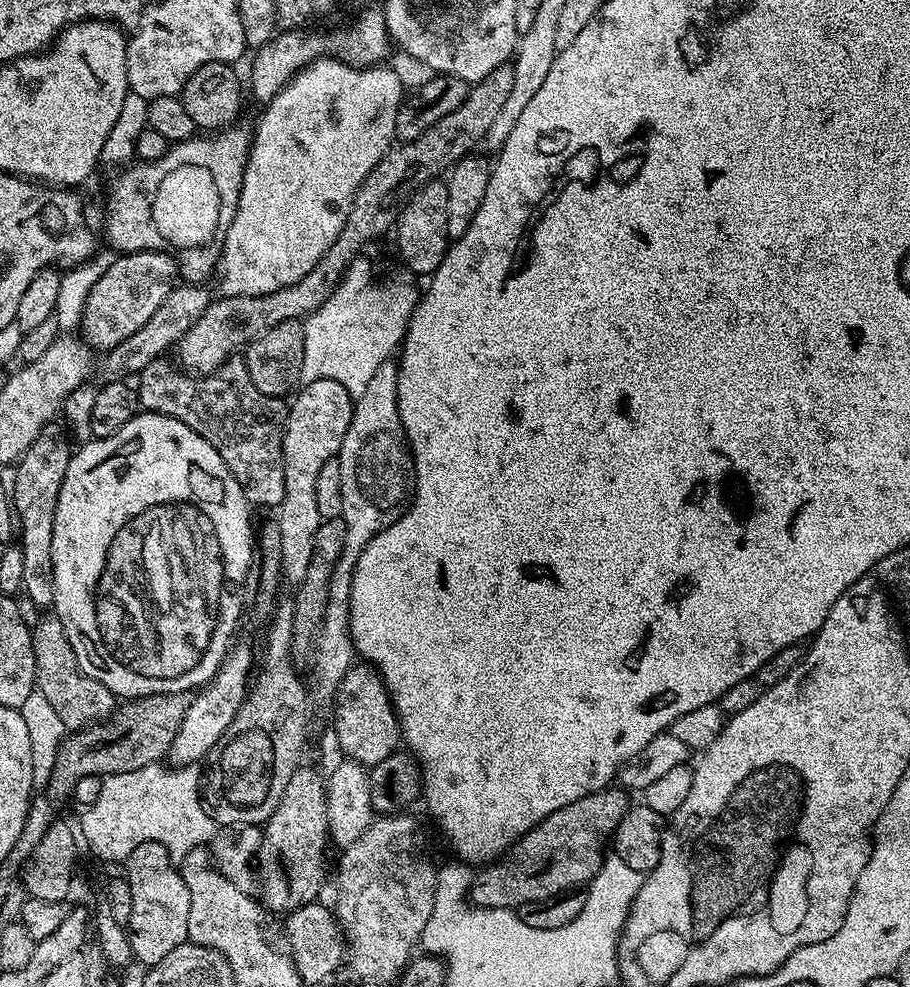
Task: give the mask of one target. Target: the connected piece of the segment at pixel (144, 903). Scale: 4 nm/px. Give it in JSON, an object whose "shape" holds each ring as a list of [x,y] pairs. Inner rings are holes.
{"shape":[[[154,841],[140,844],[126,861],[128,870],[124,876],[133,899],[129,940],[135,961],[142,962],[146,968],[160,964],[171,950],[188,940],[190,894],[173,862],[174,858],[165,846]]]}

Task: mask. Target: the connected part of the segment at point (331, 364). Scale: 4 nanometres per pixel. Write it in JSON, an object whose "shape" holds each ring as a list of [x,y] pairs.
{"shape":[[[357,258],[348,265],[334,294],[330,294],[330,298],[326,298],[326,302],[322,302],[322,306],[318,306],[318,310],[314,310],[303,321],[304,353],[301,381],[309,384],[318,382],[322,378],[330,378],[346,386],[346,390],[354,398],[360,396],[362,390],[366,390],[371,376],[378,371],[378,366],[389,363],[393,354],[403,345],[404,335],[418,299],[418,288],[416,292],[415,286],[408,280],[392,280],[389,284],[376,280],[375,274],[372,273],[371,262],[364,259]]]}

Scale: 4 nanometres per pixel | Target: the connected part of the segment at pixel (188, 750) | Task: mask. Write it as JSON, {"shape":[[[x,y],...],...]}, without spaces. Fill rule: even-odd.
{"shape":[[[237,643],[228,649],[228,655],[220,664],[214,678],[191,697],[186,718],[172,743],[170,760],[173,765],[195,765],[203,761],[222,734],[234,722],[238,710],[242,707],[250,691],[250,677],[254,672],[254,656],[246,645]],[[249,675],[249,676],[248,676]]]}

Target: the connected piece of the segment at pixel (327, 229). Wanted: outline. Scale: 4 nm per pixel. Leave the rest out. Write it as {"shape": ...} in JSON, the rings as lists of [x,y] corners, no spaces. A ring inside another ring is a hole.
{"shape":[[[321,58],[315,60],[313,64],[307,64],[300,73],[295,76],[292,81],[287,84],[283,90],[278,93],[272,100],[267,101],[263,105],[264,113],[260,116],[260,121],[256,124],[256,132],[254,128],[254,135],[250,140],[250,147],[248,149],[248,161],[244,167],[244,177],[242,178],[242,186],[240,187],[240,197],[238,198],[238,207],[234,218],[230,222],[230,230],[224,239],[224,248],[220,252],[220,263],[218,265],[218,276],[221,276],[224,281],[220,284],[220,292],[225,296],[261,296],[262,294],[270,294],[274,290],[282,290],[286,286],[290,286],[294,282],[298,282],[302,278],[306,278],[306,274],[310,274],[310,270],[314,270],[314,266],[318,266],[318,258],[322,258],[322,254],[326,254],[326,250],[330,250],[330,246],[334,246],[334,242],[338,238],[338,234],[342,234],[342,226],[346,222],[346,218],[352,209],[352,203],[356,197],[356,191],[362,186],[362,182],[370,174],[370,170],[374,170],[374,166],[378,166],[378,162],[387,154],[388,149],[393,147],[394,141],[397,139],[396,135],[396,119],[398,118],[398,110],[400,109],[400,102],[406,95],[406,87],[400,81],[400,76],[392,68],[384,68],[385,66],[357,66],[354,64],[346,64],[343,60],[335,58]]]}

